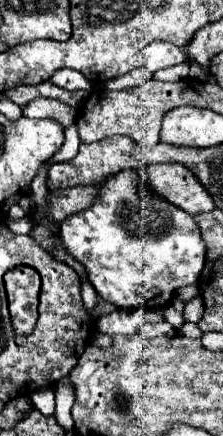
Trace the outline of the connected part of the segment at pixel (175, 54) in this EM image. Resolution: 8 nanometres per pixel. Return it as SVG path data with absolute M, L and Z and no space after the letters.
M152 42L144 48L144 66L150 72L156 72L160 68L168 68L174 64L186 62L186 54L182 48L170 44L170 42Z

